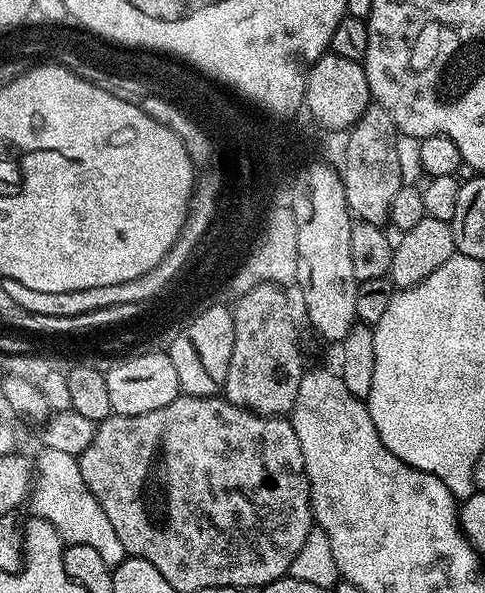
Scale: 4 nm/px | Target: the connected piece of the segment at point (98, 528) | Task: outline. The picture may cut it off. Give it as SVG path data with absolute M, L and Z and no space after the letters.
M43 447L41 451L38 458L36 456L34 460L35 481L28 498L29 507L33 508L31 509L33 515L42 517L57 526L57 532L66 544L91 546L92 550L96 550L100 554L100 558L104 560L106 565L111 568L119 565L127 557L123 542L117 537L112 522L108 521L108 516L104 514L103 508L96 502L95 496L88 491L83 475L80 474L77 457L47 447Z

